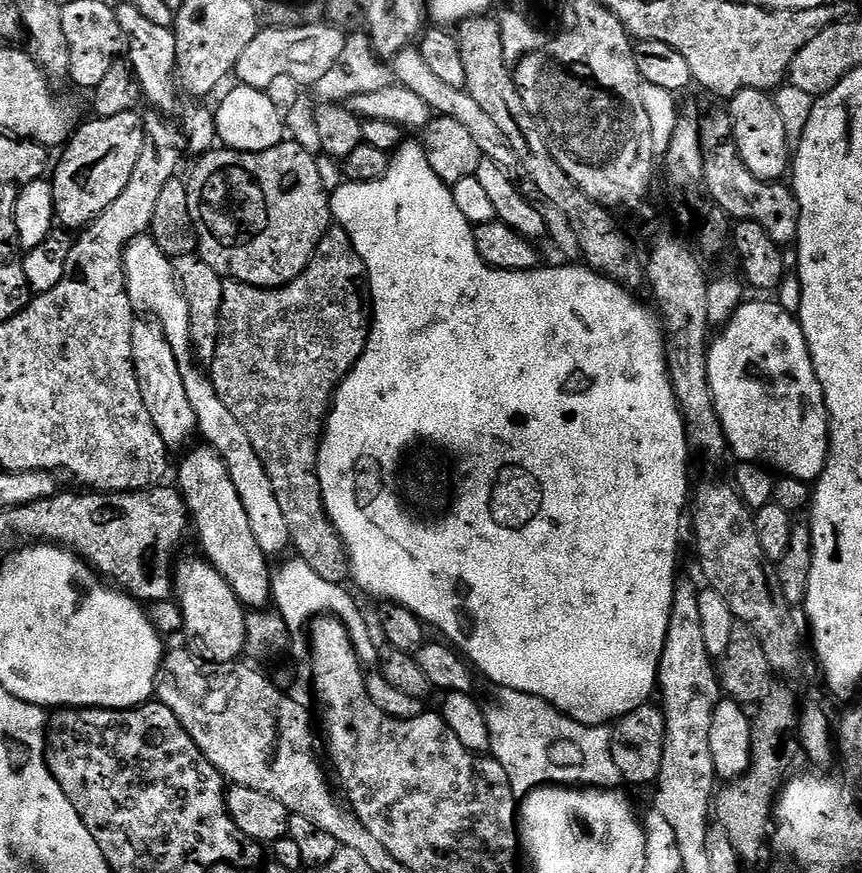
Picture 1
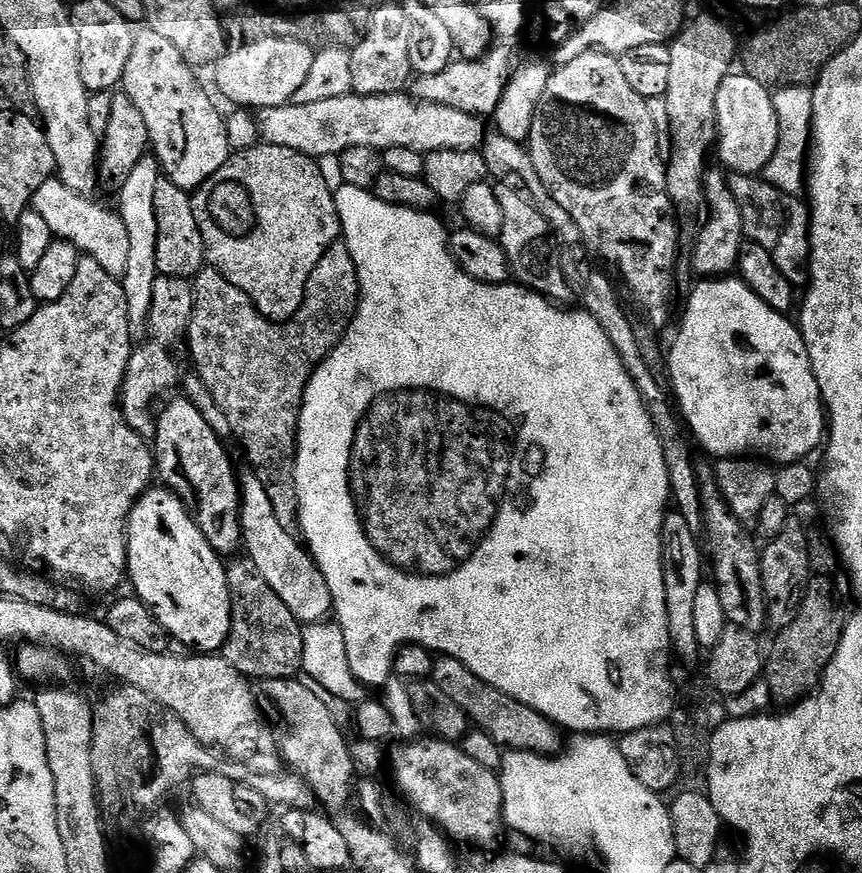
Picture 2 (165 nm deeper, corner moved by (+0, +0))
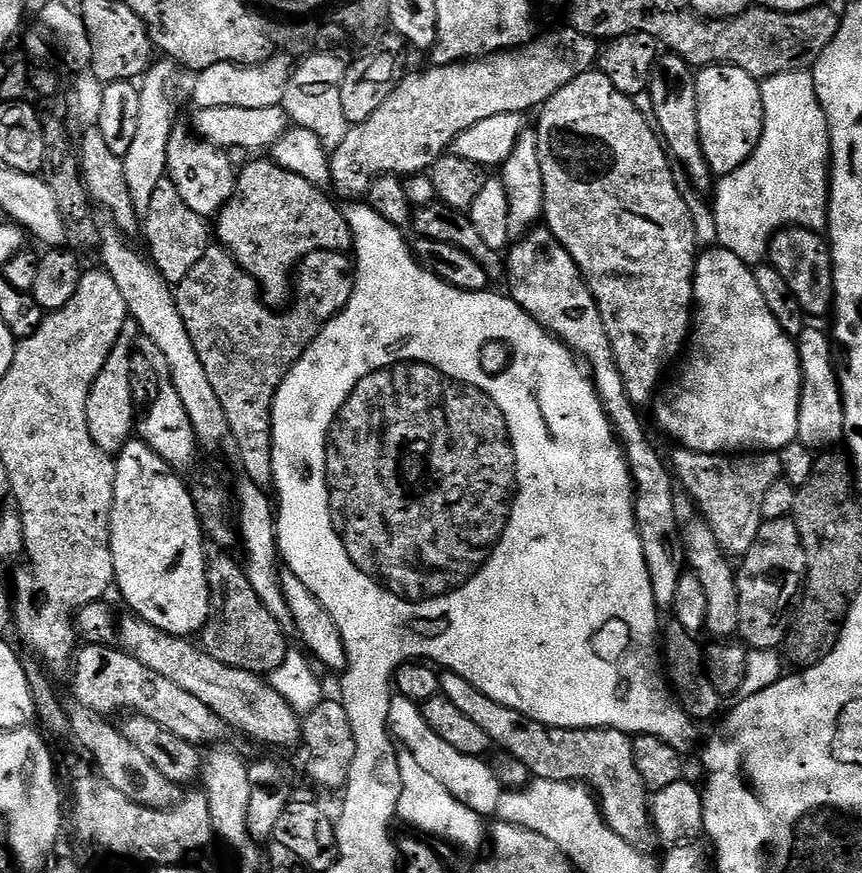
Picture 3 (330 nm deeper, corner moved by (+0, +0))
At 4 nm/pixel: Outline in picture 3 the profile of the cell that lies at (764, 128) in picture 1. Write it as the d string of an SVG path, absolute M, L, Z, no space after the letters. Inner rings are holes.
M710 64L695 73L698 94L698 134L702 154L713 177L734 174L754 154L764 129L761 81L729 64Z

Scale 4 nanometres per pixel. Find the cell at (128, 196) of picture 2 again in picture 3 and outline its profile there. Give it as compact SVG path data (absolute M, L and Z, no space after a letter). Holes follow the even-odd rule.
M168 62L153 63L142 77L140 90L140 109L138 110L138 130L134 134L134 142L130 142L130 150L122 157L126 170L126 187L131 201L138 213L142 214L150 206L150 198L158 187L158 182L166 178L168 171L168 142L177 119L176 108L168 95L172 92L172 68Z

